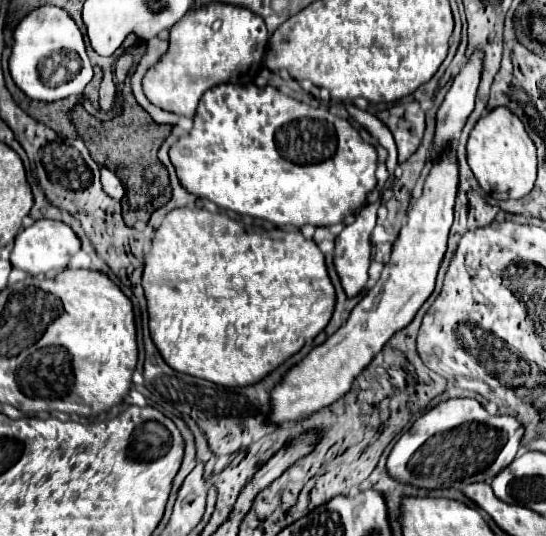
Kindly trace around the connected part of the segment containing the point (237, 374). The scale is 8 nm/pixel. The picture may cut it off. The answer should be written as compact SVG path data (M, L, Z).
M176 208L166 214L162 224L158 226L152 248L144 256L144 272L142 272L142 286L148 300L148 316L150 316L150 336L158 352L162 354L164 362L174 368L176 372L184 372L188 376L196 376L208 382L214 382L218 386L248 386L252 382L258 382L268 372L272 372L280 362L296 354L306 340L312 340L318 332L326 328L330 322L330 316L334 312L334 288L326 272L324 254L318 250L318 246L312 240L306 240L300 230L262 230L260 226L246 226L242 220L234 220L228 214L212 214L208 210L200 208Z

